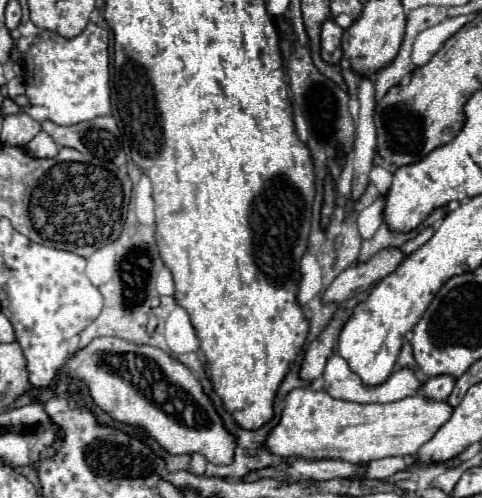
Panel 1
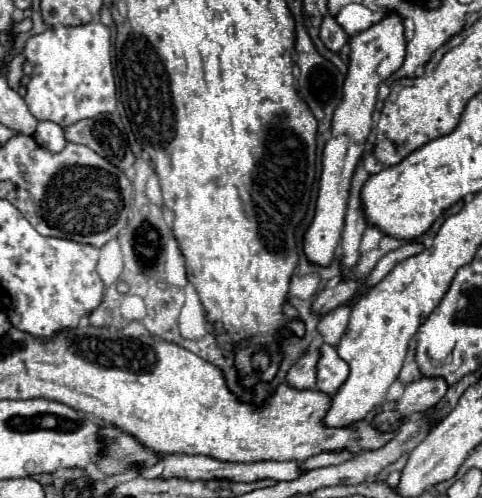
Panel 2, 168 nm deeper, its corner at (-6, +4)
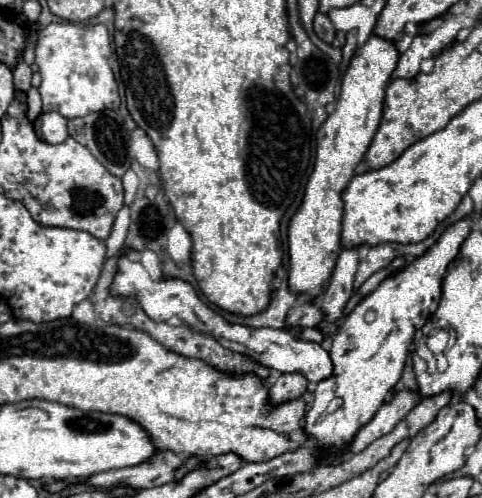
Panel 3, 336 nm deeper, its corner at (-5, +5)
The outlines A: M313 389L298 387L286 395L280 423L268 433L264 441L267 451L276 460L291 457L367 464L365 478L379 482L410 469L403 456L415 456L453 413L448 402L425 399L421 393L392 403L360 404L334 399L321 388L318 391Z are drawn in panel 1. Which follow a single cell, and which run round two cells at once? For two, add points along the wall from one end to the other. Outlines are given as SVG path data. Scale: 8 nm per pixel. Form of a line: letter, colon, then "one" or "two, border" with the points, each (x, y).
A: two, border (402, 456), (384, 456), (371, 460), (368, 464)

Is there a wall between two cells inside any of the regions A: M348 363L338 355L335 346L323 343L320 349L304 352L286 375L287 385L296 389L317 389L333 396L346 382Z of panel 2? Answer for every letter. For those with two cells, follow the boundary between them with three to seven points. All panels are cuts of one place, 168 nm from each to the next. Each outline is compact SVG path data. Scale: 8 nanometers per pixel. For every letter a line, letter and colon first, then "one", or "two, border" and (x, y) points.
A: two, border (320, 349), (316, 367), (315, 388)

